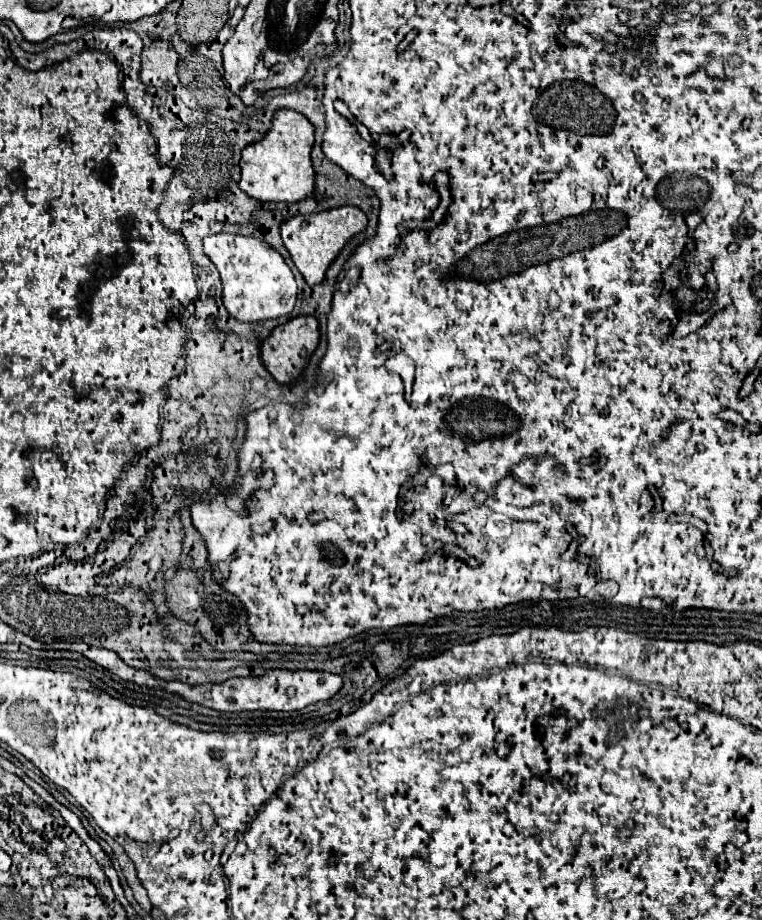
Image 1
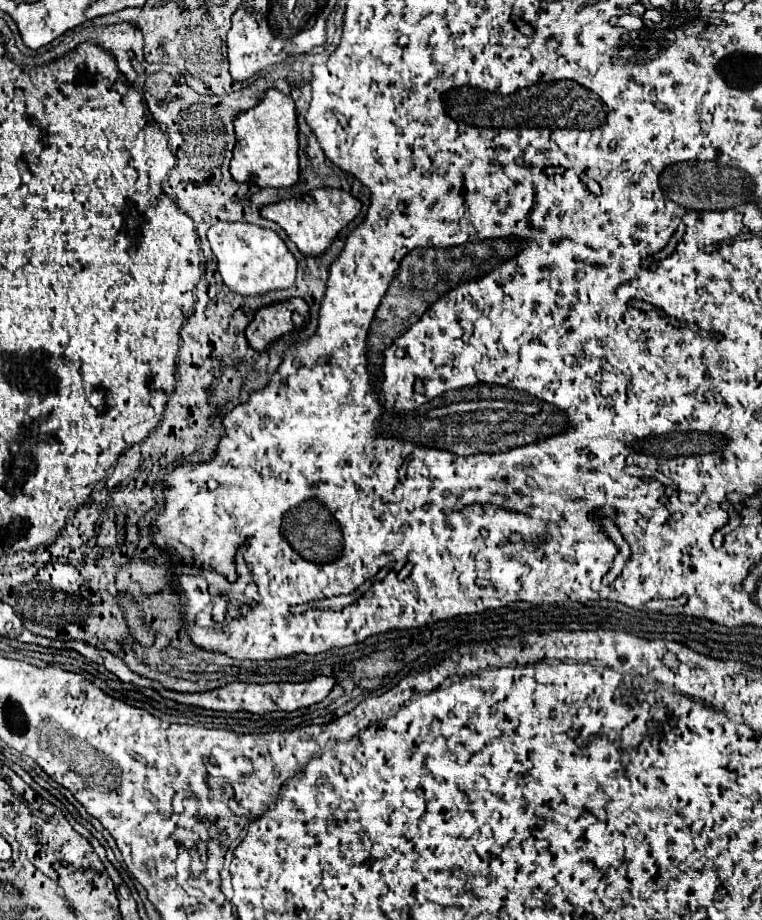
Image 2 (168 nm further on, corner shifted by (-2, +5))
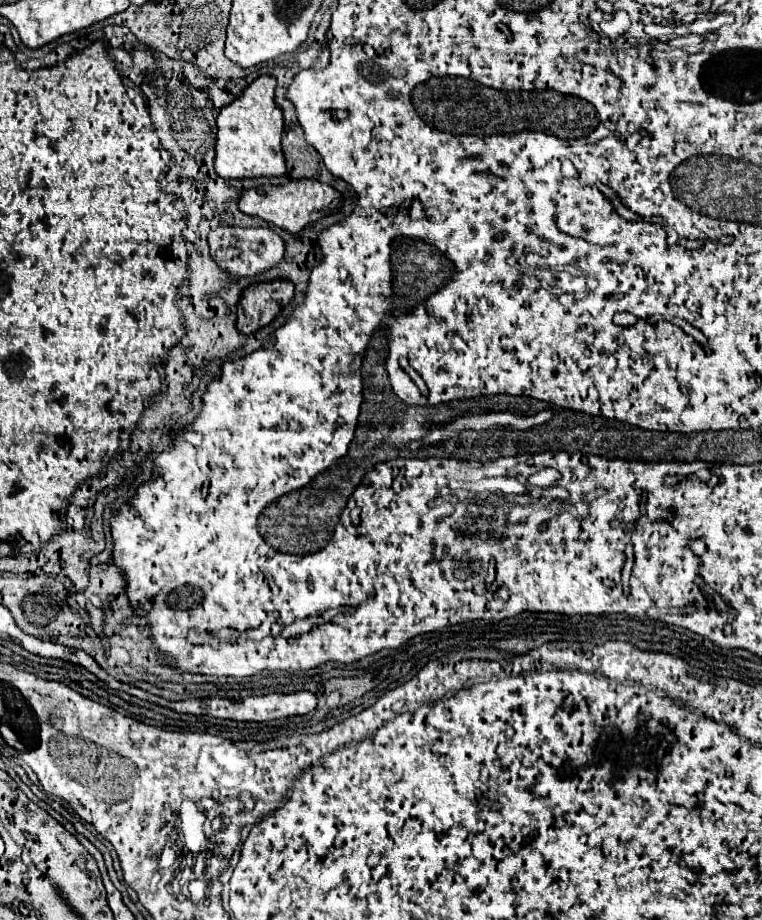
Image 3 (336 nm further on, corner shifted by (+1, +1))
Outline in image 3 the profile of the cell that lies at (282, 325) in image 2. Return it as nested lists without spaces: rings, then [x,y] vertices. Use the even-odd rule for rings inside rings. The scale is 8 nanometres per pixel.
[[[286,280],[246,288],[238,302],[238,330],[242,334],[258,332],[260,328],[268,326],[292,300],[294,286]]]

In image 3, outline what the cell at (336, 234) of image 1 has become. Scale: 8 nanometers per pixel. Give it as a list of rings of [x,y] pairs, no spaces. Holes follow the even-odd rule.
[[[300,180],[300,182],[290,182],[282,188],[278,186],[264,186],[258,190],[248,190],[242,194],[238,206],[244,214],[248,216],[256,216],[262,218],[290,234],[300,234],[308,224],[328,216],[328,212],[332,212],[328,206],[332,202],[340,202],[340,192],[336,192],[332,186],[316,182],[316,180]]]

